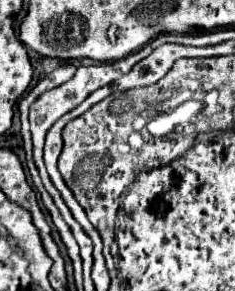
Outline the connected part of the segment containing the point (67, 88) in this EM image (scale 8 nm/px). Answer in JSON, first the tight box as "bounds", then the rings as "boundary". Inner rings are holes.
{"bounds":[30,35,194,193],"boundary":[[[160,35],[158,39],[154,39],[152,43],[148,43],[144,49],[140,49],[128,55],[125,59],[110,63],[110,65],[78,67],[76,75],[74,75],[70,81],[66,81],[66,83],[60,85],[60,87],[54,87],[54,89],[46,91],[42,97],[38,97],[38,101],[32,103],[32,107],[30,107],[30,131],[32,131],[32,141],[34,141],[34,161],[36,161],[36,167],[38,167],[38,171],[40,171],[42,183],[44,183],[44,187],[46,187],[48,193],[54,193],[54,191],[58,191],[58,189],[52,185],[52,181],[50,181],[50,177],[48,177],[48,173],[46,173],[46,167],[44,167],[44,161],[42,161],[42,145],[44,145],[46,131],[56,123],[56,119],[60,119],[64,113],[68,113],[68,111],[72,111],[76,105],[80,105],[92,91],[96,91],[96,89],[100,89],[100,87],[104,87],[104,85],[108,85],[108,83],[120,79],[122,73],[128,73],[136,63],[144,59],[144,57],[148,57],[158,45],[164,45],[164,43],[184,43],[184,45],[192,45],[192,41],[194,41],[192,35]],[[121,61],[123,67],[118,65],[118,62]]]}

